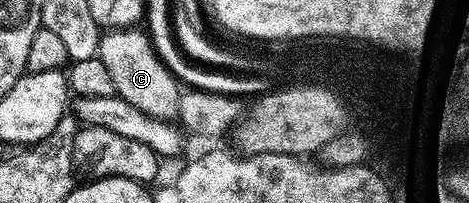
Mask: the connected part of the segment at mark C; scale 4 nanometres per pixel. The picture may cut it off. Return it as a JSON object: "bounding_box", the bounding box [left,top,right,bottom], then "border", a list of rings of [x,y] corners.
{"bounding_box":[112,28,183,120],"border":[[[138,28],[120,29],[120,64],[118,64],[118,80],[112,80],[114,93],[119,98],[128,100],[132,108],[140,108],[140,112],[148,112],[148,116],[174,120],[179,117],[179,106],[183,91],[174,73],[162,63],[162,57],[154,50],[149,33]]]}

